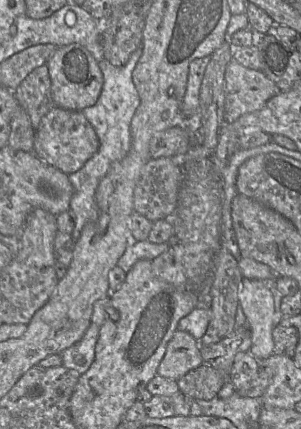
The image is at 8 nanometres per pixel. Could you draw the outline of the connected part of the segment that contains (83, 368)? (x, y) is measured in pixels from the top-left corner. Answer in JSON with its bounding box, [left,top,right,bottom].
[60,322,99,375]

